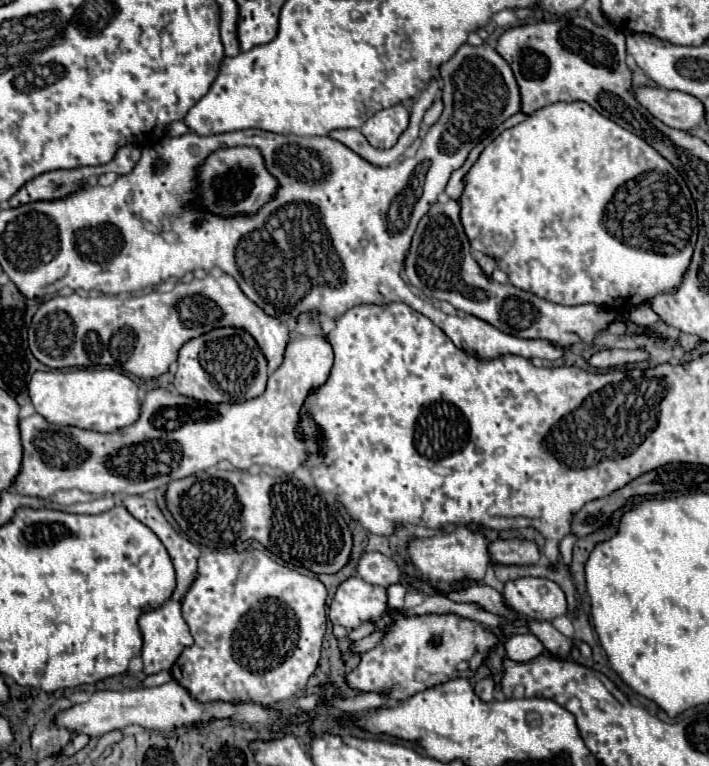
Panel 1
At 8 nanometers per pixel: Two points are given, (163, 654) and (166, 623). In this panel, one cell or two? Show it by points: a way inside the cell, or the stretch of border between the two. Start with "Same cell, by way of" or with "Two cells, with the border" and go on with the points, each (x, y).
Same cell, by way of (169, 639)

